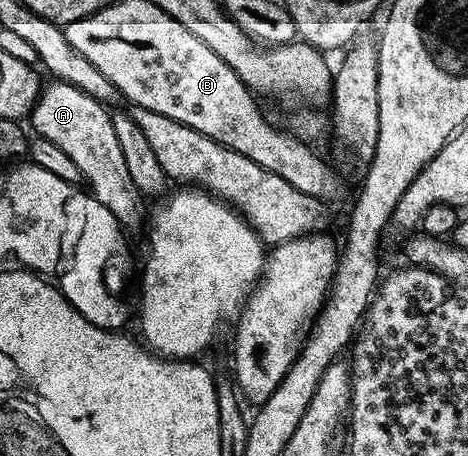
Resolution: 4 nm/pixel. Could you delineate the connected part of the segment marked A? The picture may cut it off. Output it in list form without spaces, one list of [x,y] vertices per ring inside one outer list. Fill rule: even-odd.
[[[53,79],[45,83],[40,90],[40,99],[30,113],[30,121],[36,127],[35,135],[42,139],[49,140],[58,146],[78,166],[83,176],[83,183],[88,183],[87,187],[93,198],[97,199],[107,210],[114,214],[119,225],[125,229],[140,228],[143,229],[146,224],[146,212],[144,216],[145,197],[134,186],[134,178],[130,178],[130,170],[126,166],[126,161],[122,155],[122,150],[118,146],[118,137],[114,135],[114,122],[112,121],[112,112],[99,100],[90,98],[90,94],[82,94],[78,86],[70,86],[66,82]]]

